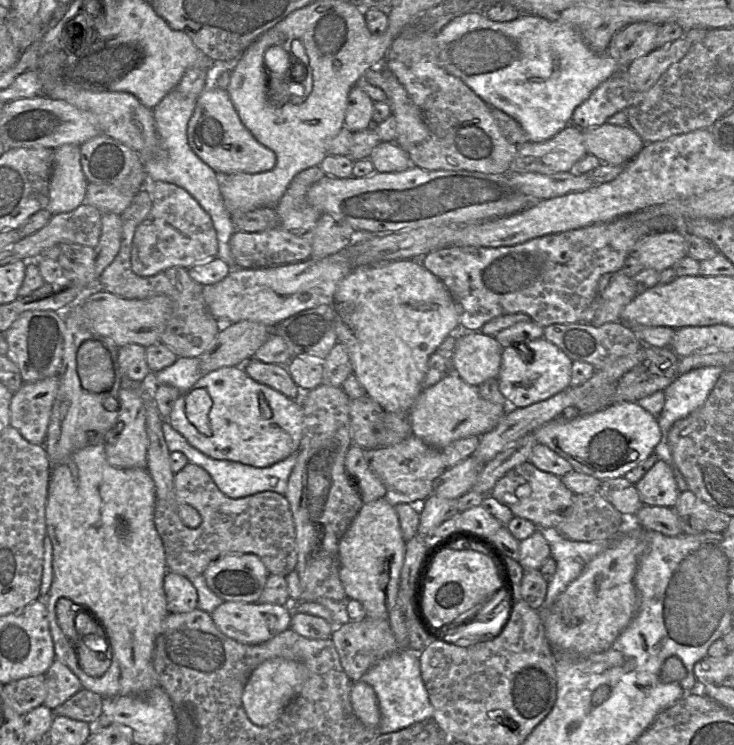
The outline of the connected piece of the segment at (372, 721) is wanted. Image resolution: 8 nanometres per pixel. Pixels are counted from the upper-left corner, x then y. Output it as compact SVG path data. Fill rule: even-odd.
M362 680L353 682L350 700L356 716L367 726L377 728L380 722L380 711L373 687Z

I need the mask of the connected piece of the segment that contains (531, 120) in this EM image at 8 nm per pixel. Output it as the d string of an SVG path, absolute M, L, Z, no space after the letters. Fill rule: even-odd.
M472 11L458 16L447 23L436 35L436 51L442 68L452 76L459 78L490 107L495 107L514 118L528 135L529 142L544 142L571 124L572 115L577 107L588 99L591 93L605 80L622 68L608 52L595 53L584 42L578 31L572 26L550 21L537 15L520 14L515 20L495 22L488 19L482 11Z

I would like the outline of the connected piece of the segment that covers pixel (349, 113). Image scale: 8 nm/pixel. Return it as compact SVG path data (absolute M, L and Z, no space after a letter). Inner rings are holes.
M358 86L349 92L345 115L345 128L353 133L372 127L374 102Z

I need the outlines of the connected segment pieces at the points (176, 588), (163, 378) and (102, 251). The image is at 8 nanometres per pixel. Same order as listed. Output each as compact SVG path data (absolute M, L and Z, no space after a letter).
M167 571L163 588L168 614L188 613L197 608L197 591L186 577Z
M178 357L174 364L154 374L154 386L171 385L181 393L189 390L201 377L199 358Z
M102 213L102 232L95 249L95 273L100 277L103 270L117 255L123 235L121 215Z

